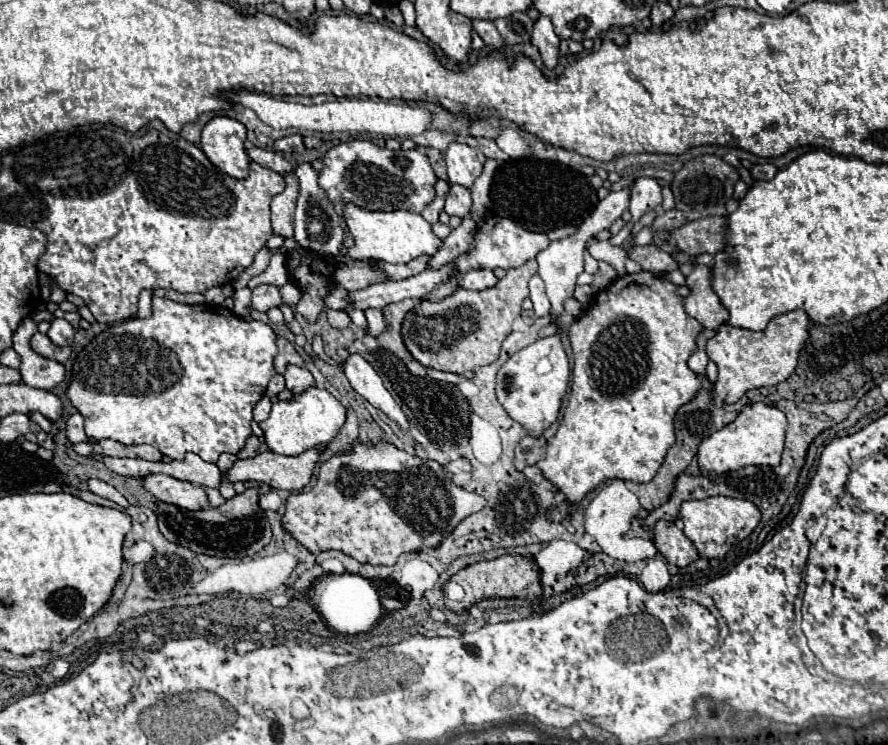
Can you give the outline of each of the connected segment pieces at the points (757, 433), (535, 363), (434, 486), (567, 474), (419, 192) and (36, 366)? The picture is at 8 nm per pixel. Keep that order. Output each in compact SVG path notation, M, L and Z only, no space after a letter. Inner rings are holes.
M764 402L744 406L732 424L704 438L702 444L698 446L698 462L700 462L702 472L722 474L722 472L738 470L750 464L752 466L778 466L782 460L786 426L788 426L788 420L784 412L780 412L776 406L768 406Z
M550 336L522 348L500 368L496 378L496 394L500 404L516 422L522 422L532 436L540 436L558 418L562 396L568 390L568 380L570 364L564 354L562 340L560 336Z
M384 442L374 446L356 444L352 452L334 456L324 462L312 488L288 496L282 524L300 544L304 544L314 554L324 550L340 550L358 562L392 566L402 552L416 552L438 546L440 540L450 534L450 530L454 530L466 516L482 510L484 506L486 500L482 496L456 486L450 478L446 478L444 468L434 460L410 456L408 452Z
M640 270L634 274L624 274L620 278L616 278L606 290L598 292L598 296L594 298L592 306L588 310L584 310L584 314L574 320L570 324L570 344L572 344L572 354L574 354L574 370L572 370L572 386L570 386L570 398L568 398L568 406L564 410L562 422L554 434L554 438L548 442L546 446L546 456L538 462L538 468L542 470L542 474L560 488L560 492L566 494L568 502L580 502L590 490L594 490L600 482L604 480L612 480L612 478L620 478L620 480L630 480L630 482L650 482L654 478L654 474L658 472L658 468L662 466L670 446L676 442L676 434L674 434L674 418L680 406L688 404L690 400L694 400L698 396L698 392L704 388L702 382L698 380L696 372L688 368L688 358L698 350L696 340L702 334L702 324L698 320L694 320L692 316L686 314L684 310L684 302L682 296L678 294L676 284L672 284L670 280L664 278L664 274L654 274L650 270Z
M352 140L334 146L324 156L324 168L320 170L318 184L332 200L334 210L342 214L346 202L368 210L410 210L420 214L424 206L434 200L436 174L428 162L428 156L414 150L386 150L368 140Z
M28 316L22 320L18 330L14 332L14 350L22 356L22 364L20 364L22 382L32 388L52 390L58 382L64 380L64 366L60 362L42 358L30 348L28 334L32 334L32 330L36 330L36 324Z

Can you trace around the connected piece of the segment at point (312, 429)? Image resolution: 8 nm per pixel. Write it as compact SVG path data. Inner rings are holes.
M310 386L306 392L294 396L288 402L274 402L270 416L264 422L260 422L260 428L264 430L264 440L272 452L284 456L298 456L310 448L322 448L330 444L344 426L344 420L344 404L338 398L334 398L326 388Z

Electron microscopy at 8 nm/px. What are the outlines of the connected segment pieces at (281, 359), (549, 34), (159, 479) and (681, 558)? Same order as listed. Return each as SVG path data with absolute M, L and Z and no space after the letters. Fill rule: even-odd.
M278 338L276 346L278 346L278 354L274 358L274 368L276 368L278 374L284 374L286 364L298 364L298 366L302 366L300 354L294 350L294 346L286 338Z
M540 16L534 24L534 32L532 32L532 44L538 46L542 60L548 68L554 68L558 62L558 44L560 38L554 34L552 22L546 16Z
M148 474L142 478L142 484L152 496L156 496L162 502L174 504L178 508L200 510L208 506L206 492L192 482L182 482L166 474Z
M658 520L654 528L654 544L658 552L670 562L680 568L688 566L690 562L698 560L696 546L684 536L684 532L668 520Z

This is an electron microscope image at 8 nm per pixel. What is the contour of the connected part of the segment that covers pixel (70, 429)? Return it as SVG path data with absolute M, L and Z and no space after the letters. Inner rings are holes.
M74 412L66 418L66 438L74 444L74 442L84 442L88 440L88 436L84 434L84 418L82 414Z

